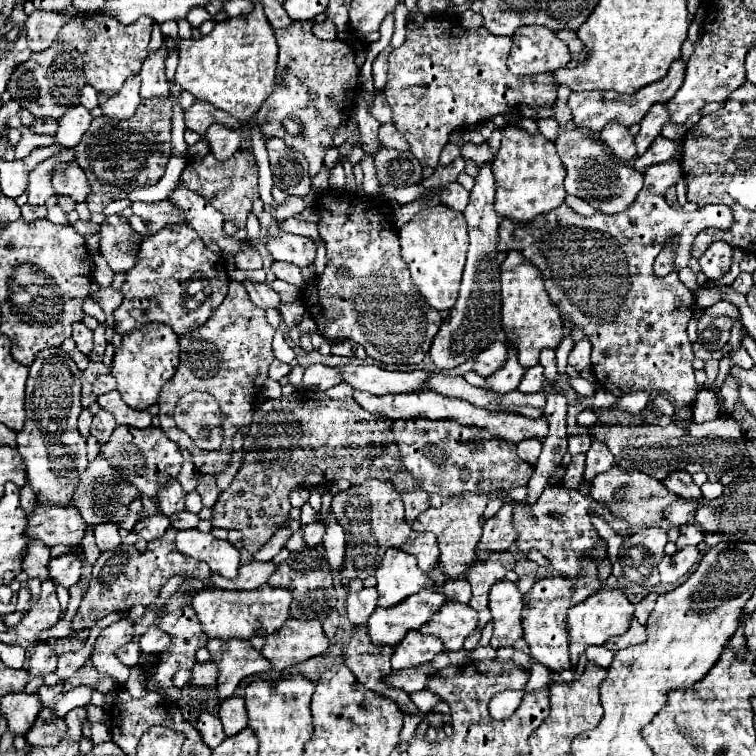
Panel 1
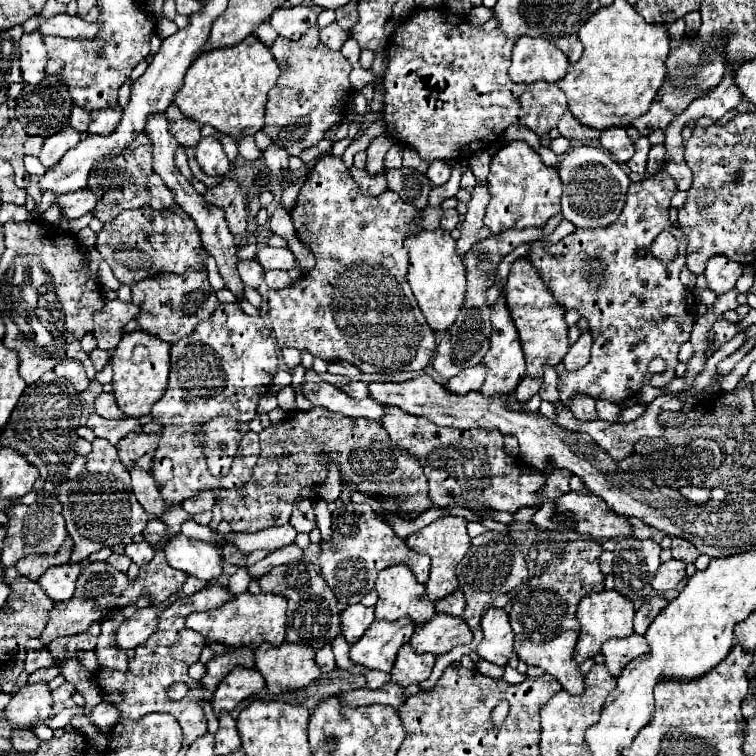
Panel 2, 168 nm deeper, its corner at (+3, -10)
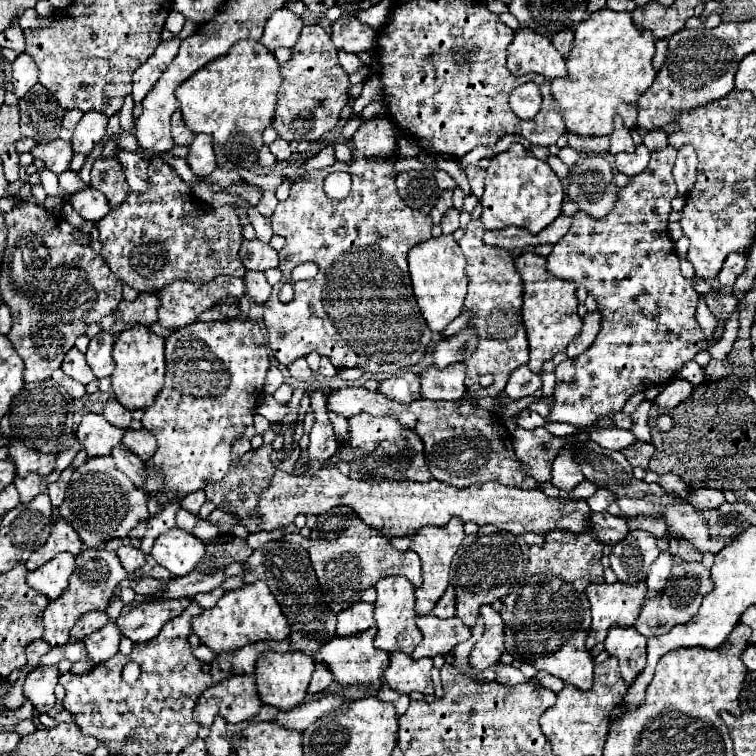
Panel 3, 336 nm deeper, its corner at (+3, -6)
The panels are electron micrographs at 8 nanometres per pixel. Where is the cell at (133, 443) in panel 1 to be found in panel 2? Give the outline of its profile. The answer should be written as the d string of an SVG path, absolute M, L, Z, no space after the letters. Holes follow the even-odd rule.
M131 433L131 435L123 437L117 445L121 465L125 465L127 469L133 465L139 465L139 467L151 471L157 441L159 441L157 433Z

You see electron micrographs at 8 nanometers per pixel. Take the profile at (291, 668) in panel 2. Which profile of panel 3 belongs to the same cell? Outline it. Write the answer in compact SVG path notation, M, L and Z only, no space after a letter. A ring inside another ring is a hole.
M265 651L257 659L257 669L255 669L253 677L255 677L255 683L257 683L257 693L261 695L263 703L283 707L285 711L289 711L295 705L303 703L313 671L315 671L313 657L309 657L301 651L293 651L293 653L291 651L287 651L287 653Z

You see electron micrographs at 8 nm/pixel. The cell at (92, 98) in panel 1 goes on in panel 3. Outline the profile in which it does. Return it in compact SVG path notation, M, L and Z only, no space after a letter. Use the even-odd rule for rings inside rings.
M79 109L65 111L65 115L63 115L63 127L69 129L69 131L75 131L75 127L77 127L81 117L83 117L83 111L79 111Z

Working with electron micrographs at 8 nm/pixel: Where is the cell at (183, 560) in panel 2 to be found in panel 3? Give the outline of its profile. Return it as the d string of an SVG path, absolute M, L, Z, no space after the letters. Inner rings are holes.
M179 527L159 535L153 545L151 555L159 565L163 565L171 575L183 577L191 573L197 563L205 557L205 543L193 533L187 533Z

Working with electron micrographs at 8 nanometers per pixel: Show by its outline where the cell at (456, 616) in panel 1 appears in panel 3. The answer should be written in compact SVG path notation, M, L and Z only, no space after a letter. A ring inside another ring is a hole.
M435 615L417 617L417 627L423 633L423 641L411 653L413 659L449 655L461 641L471 637L471 629L457 617L439 619Z

